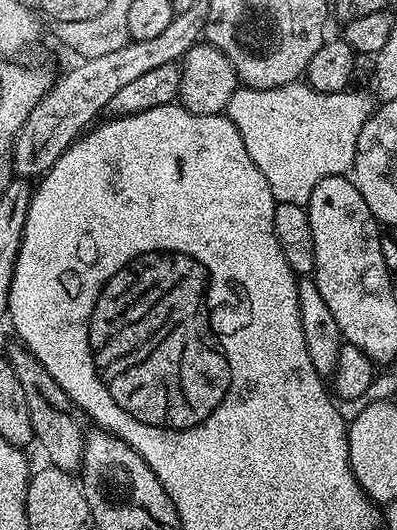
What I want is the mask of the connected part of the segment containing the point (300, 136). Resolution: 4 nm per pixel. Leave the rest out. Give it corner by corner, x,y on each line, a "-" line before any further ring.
294,83
270,89
238,87
231,95
224,116
229,117
239,135
243,135
245,155
251,158
255,167
259,167
259,171
263,171
263,179
267,179
274,201
308,206
311,191
315,191
321,180
340,177
352,170
359,135
375,112
372,96
353,92
320,93
308,83

